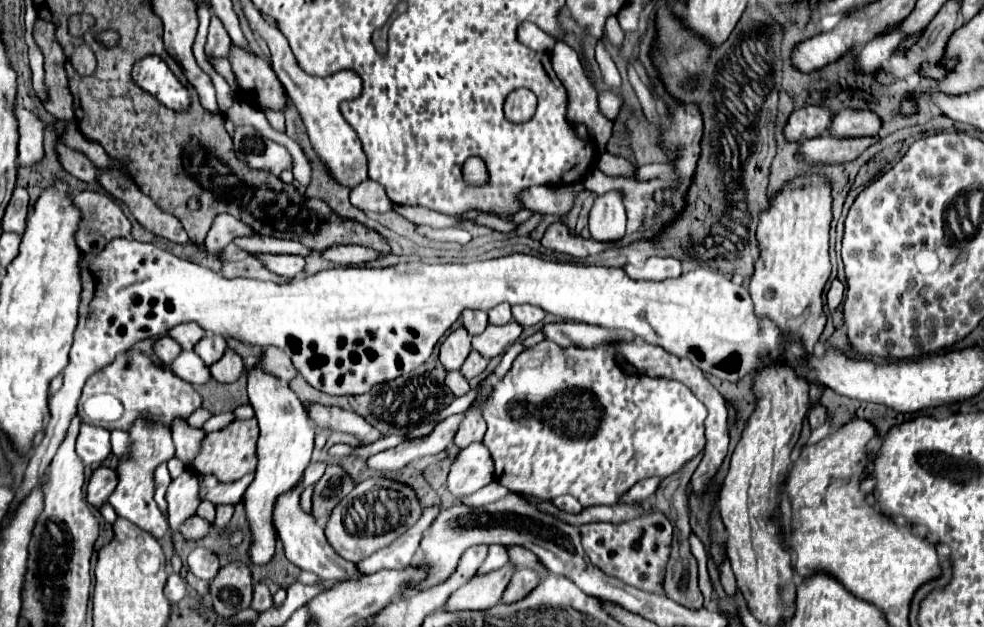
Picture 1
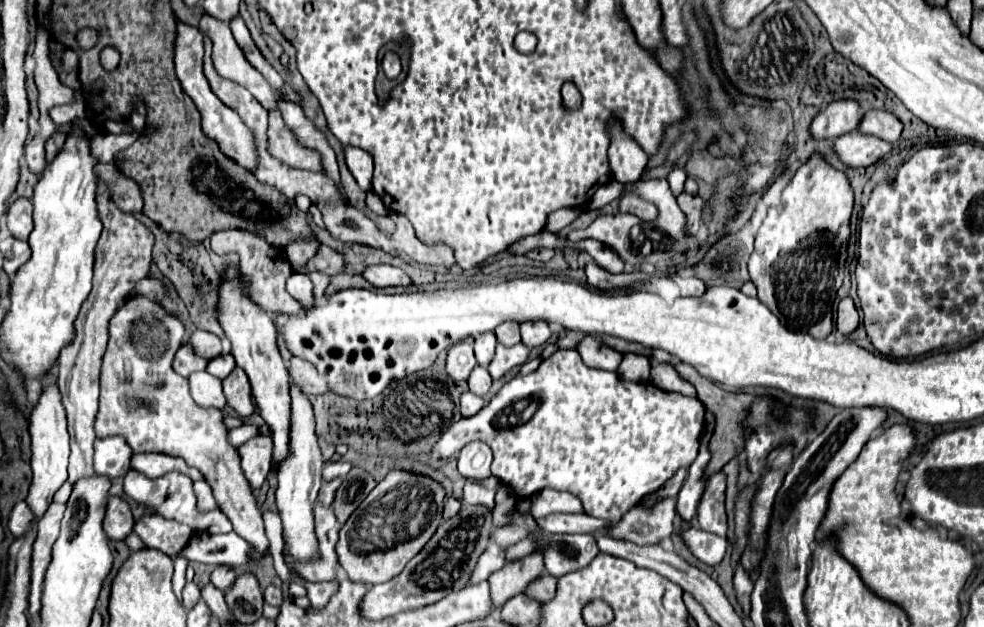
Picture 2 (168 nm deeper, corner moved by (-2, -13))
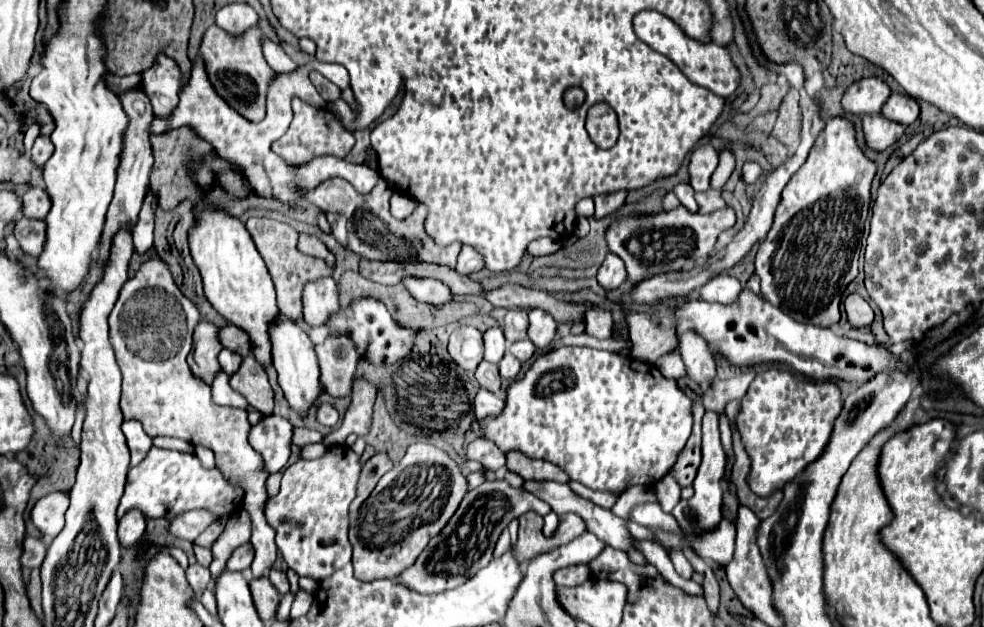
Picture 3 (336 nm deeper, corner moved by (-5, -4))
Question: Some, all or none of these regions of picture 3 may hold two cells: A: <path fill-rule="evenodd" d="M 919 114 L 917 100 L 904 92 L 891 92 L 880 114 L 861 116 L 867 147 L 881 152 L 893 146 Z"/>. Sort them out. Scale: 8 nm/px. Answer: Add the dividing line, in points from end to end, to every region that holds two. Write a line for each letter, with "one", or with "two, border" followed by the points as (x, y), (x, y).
A: two, border (880, 114), (889, 120), (906, 126)

